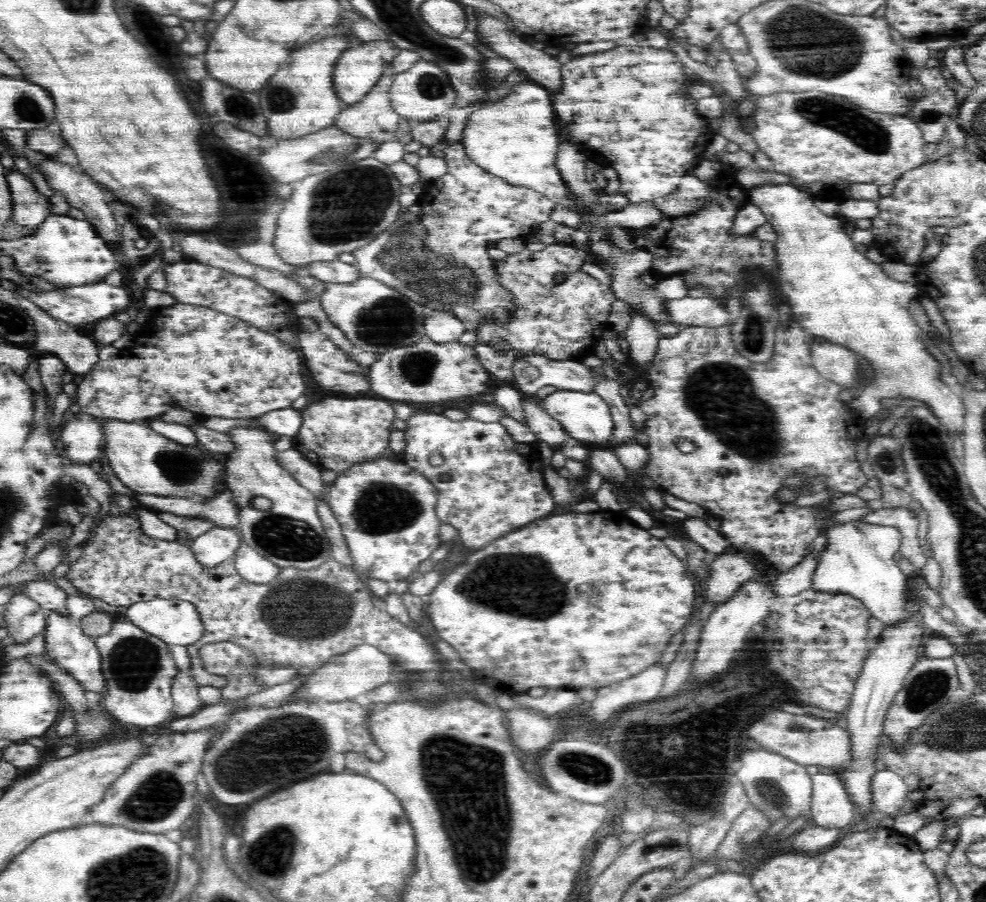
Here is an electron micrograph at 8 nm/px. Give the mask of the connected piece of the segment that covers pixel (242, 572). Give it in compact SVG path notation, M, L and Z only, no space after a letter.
M242 540L232 559L238 574L247 582L270 584L279 575L281 567L260 556L246 541Z

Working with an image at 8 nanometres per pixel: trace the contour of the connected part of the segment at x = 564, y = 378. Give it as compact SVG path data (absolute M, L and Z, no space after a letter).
M524 353L513 362L513 383L525 397L532 398L544 386L592 392L595 373L584 361L554 360L544 353Z

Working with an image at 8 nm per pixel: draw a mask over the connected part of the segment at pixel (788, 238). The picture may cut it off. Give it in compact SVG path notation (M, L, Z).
M782 183L779 185L768 184L766 186L760 186L760 188L750 189L747 192L749 199L748 202L755 204L761 209L762 213L766 215L765 217L767 222L772 224L772 228L774 228L774 232L777 234L777 241L774 242L774 245L778 256L778 264L776 268L776 272L778 272L778 274L774 274L774 278L778 276L780 288L782 288L784 296L788 298L788 304L790 304L789 307L793 312L794 322L812 334L815 338L820 337L821 339L826 339L827 341L840 344L856 351L867 360L866 365L872 367L872 370L874 370L874 374L872 374L872 378L870 378L867 386L861 388L858 398L852 400L850 410L856 410L856 412L858 412L858 416L865 421L873 418L877 412L880 412L880 400L882 400L882 398L894 398L899 396L912 398L926 403L934 415L936 415L942 424L944 424L944 427L948 428L948 432L950 432L952 438L954 438L956 434L960 436L965 428L965 404L960 397L952 392L952 388L950 388L950 386L945 385L944 382L940 381L940 363L938 363L933 355L928 353L927 344L922 339L920 327L916 325L916 321L914 321L908 311L909 302L920 295L920 290L918 290L916 284L910 282L897 282L896 280L886 276L881 265L870 261L868 258L864 257L864 254L856 251L856 246L851 239L851 236L844 232L842 218L839 215L834 217L826 216L824 212L820 212L820 210L814 206L815 197L810 196L809 193L796 187L796 185L792 185L792 183Z

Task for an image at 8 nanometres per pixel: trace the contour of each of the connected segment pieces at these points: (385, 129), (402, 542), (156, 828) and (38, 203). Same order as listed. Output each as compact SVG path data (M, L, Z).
M388 64L386 70L384 70L384 74L380 76L378 84L376 84L376 86L374 86L359 103L347 105L342 109L342 112L334 119L333 125L348 135L376 142L376 145L394 141L394 132L396 132L396 129L398 128L400 115L392 108L389 95L389 88L393 83L393 76L391 64Z
M382 454L375 459L353 464L348 470L339 473L329 485L327 500L341 524L353 560L352 569L364 583L372 578L395 582L413 575L420 562L430 558L432 552L443 542L438 530L442 522L436 512L436 487L428 477L410 468L402 459L396 461Z
M220 725L208 726L196 732L161 734L149 750L104 792L102 802L90 808L88 815L91 822L158 834L178 829L182 822L194 818L197 806L196 775Z
M16 168L7 171L8 185L12 191L13 220L16 224L35 227L42 224L51 215L51 204L48 197L40 195L32 184L32 179L24 176Z

